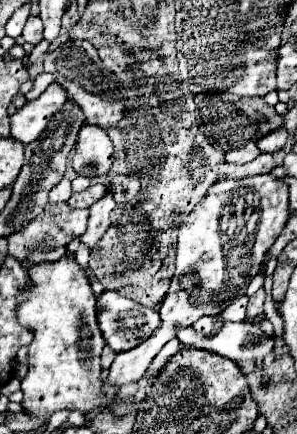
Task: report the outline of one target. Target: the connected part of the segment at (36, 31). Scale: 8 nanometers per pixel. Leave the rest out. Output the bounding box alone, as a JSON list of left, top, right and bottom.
[22,16,42,44]

